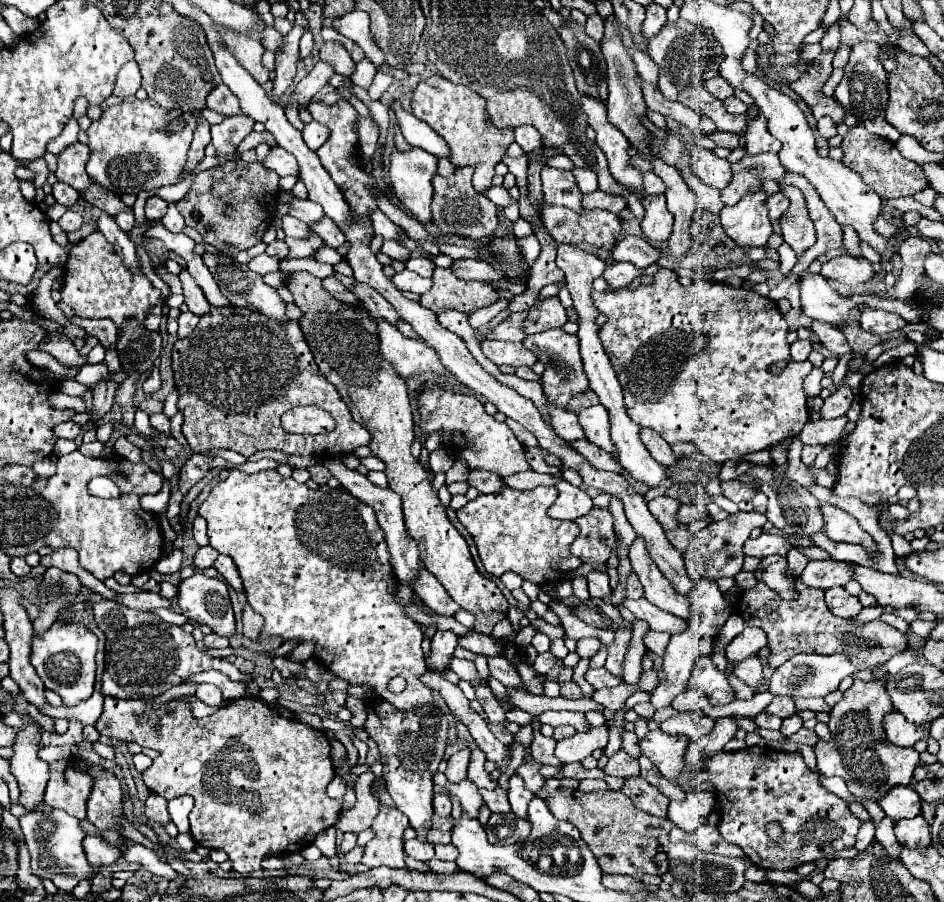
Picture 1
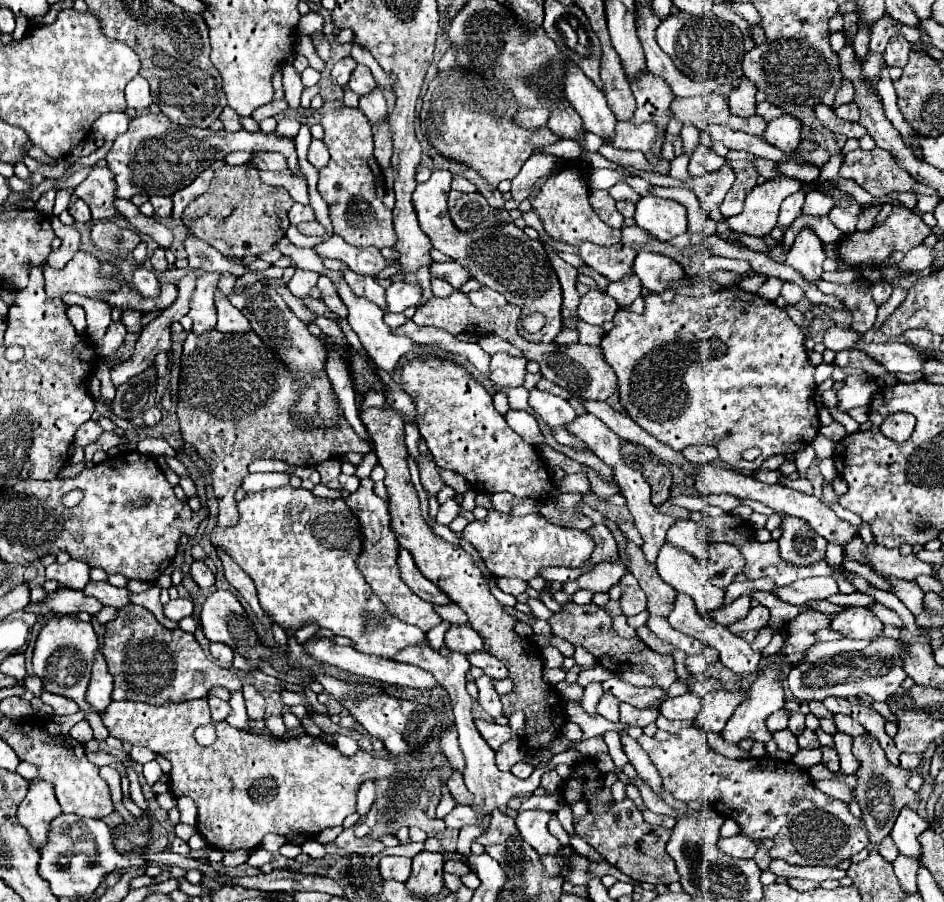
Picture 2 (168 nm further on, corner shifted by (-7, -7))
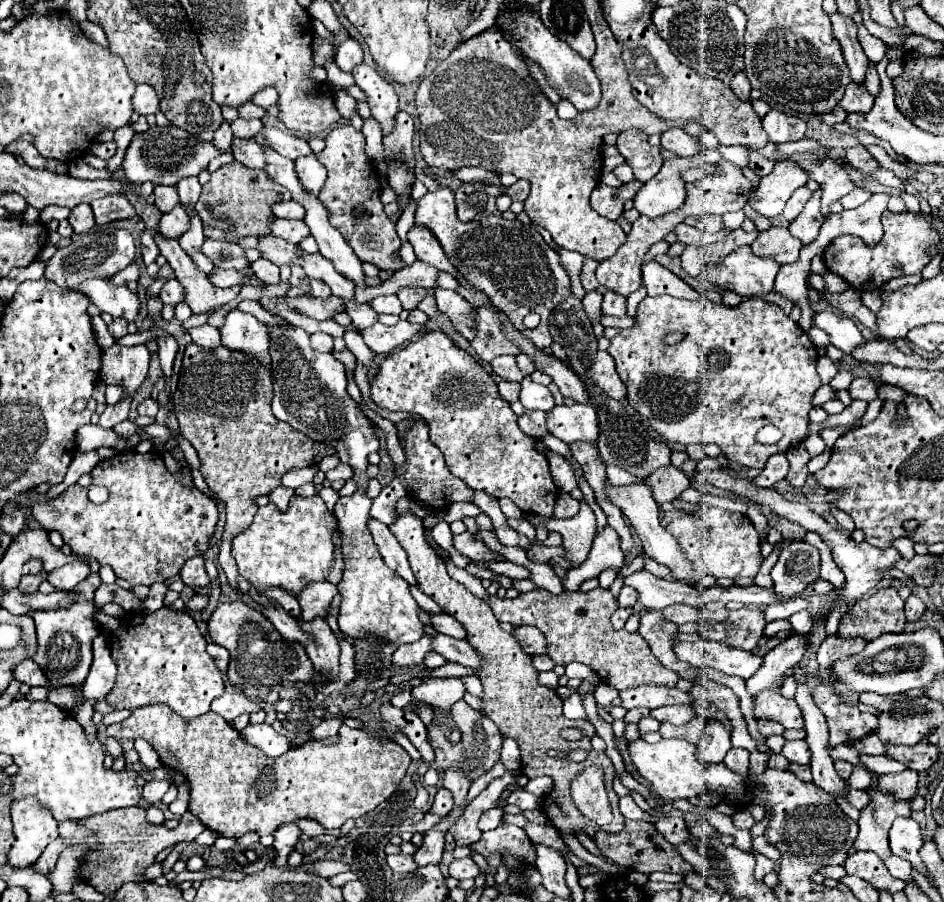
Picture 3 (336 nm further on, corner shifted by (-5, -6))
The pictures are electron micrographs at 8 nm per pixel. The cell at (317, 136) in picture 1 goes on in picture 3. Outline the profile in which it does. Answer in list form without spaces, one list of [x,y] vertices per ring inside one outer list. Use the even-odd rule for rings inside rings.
[[[316,155],[296,159],[296,175],[298,175],[302,189],[318,197],[318,193],[322,191],[326,183],[326,171],[324,171],[324,165],[316,159]]]

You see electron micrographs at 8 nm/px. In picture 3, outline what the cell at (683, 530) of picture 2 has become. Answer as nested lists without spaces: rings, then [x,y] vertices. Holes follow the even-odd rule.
[[[706,509],[702,517],[694,519],[690,515],[674,519],[666,531],[678,541],[686,559],[694,565],[694,577],[702,579],[712,575],[716,579],[728,577],[754,577],[760,569],[760,535],[750,523],[750,519],[742,513],[730,513],[724,509]]]

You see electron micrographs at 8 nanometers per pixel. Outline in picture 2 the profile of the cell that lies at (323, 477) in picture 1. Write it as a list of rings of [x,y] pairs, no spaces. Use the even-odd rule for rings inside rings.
[[[332,458],[332,460],[326,460],[326,462],[322,462],[322,464],[318,464],[318,466],[316,466],[316,470],[318,470],[318,472],[320,472],[320,476],[322,476],[322,484],[324,484],[324,486],[340,490],[340,484],[338,484],[340,464],[342,464],[340,460]]]

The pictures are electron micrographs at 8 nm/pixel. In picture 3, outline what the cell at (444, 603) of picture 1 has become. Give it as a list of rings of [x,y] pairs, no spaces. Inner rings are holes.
[[[370,519],[368,521],[368,531],[374,537],[374,543],[378,545],[386,565],[390,569],[394,569],[402,579],[406,579],[410,585],[416,585],[416,579],[412,575],[412,569],[408,565],[408,555],[402,549],[402,545],[396,541],[396,537],[392,535],[392,531],[388,529],[388,525],[380,523],[378,519]]]

